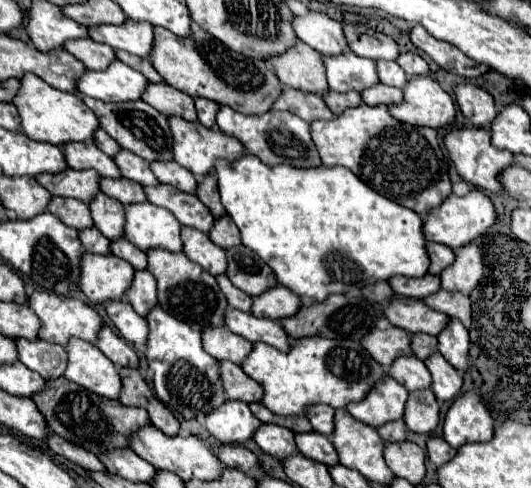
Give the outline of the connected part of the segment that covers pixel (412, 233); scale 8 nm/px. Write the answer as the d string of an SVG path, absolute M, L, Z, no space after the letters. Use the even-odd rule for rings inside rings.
M246 153L242 159L238 161L218 161L216 163L216 173L218 173L218 189L220 189L220 197L222 197L222 205L226 207L228 215L234 219L234 223L240 229L242 235L242 243L246 247L250 247L262 261L266 261L270 265L270 269L276 273L278 281L284 283L284 287L288 287L292 293L296 293L298 297L310 297L314 301L322 301L328 299L328 295L334 293L348 293L352 289L364 289L370 287L378 281L388 281L394 275L404 275L404 277L422 277L428 273L430 267L430 259L428 259L428 251L426 251L426 239L424 239L424 221L418 213L400 207L396 203L392 203L390 199L378 195L376 191L372 191L368 185L364 185L352 171L344 169L344 167L318 167L318 169L292 169L288 165L278 165L278 167L266 167L260 159L256 159L254 155Z

